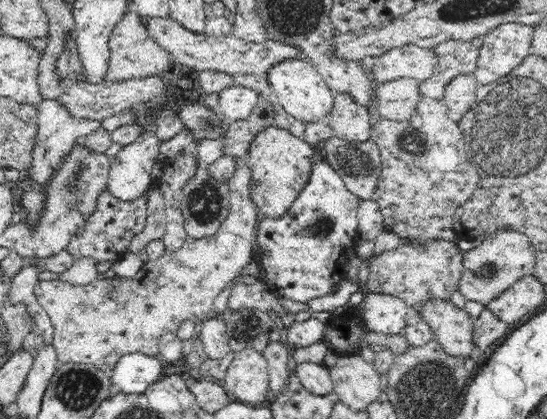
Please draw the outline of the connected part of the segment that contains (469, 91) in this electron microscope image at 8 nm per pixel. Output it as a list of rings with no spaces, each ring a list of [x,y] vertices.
[[[474,74],[454,78],[445,90],[443,101],[450,112],[454,112],[458,116],[458,122],[462,122],[462,136],[468,136],[468,132],[464,132],[464,116],[468,116],[468,112],[470,112],[468,106],[472,106],[476,94],[477,83]]]

